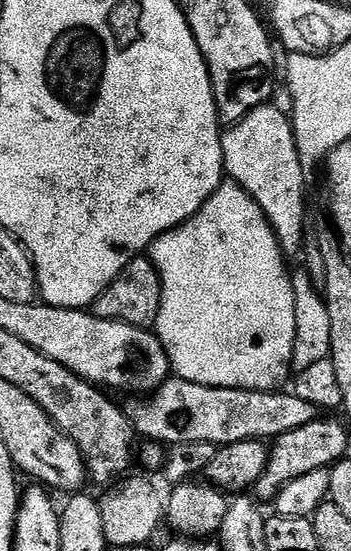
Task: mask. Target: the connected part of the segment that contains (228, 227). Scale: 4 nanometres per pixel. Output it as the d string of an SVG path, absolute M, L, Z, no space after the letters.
M225 180L220 187L206 200L206 204L190 220L186 220L178 228L166 232L150 247L150 257L158 268L162 280L162 308L158 312L158 320L154 333L168 353L168 364L171 373L182 380L190 380L194 384L213 386L214 388L238 388L239 390L275 390L287 380L288 374L293 373L292 357L294 356L295 338L295 308L292 274L284 267L286 255L279 245L252 246L252 234L248 231L248 218L244 215L246 195L238 183Z

